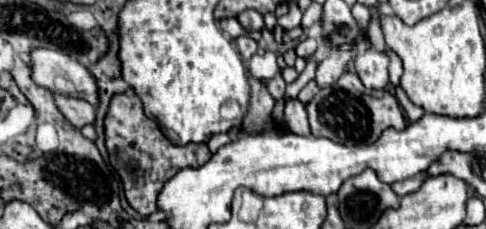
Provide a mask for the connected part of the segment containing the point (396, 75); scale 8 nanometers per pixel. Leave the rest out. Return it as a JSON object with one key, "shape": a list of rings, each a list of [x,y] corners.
{"shape":[[[390,49],[386,50],[386,55],[390,59],[389,66],[389,80],[390,83],[394,86],[398,86],[400,84],[400,78],[403,73],[402,61],[401,59]]]}

